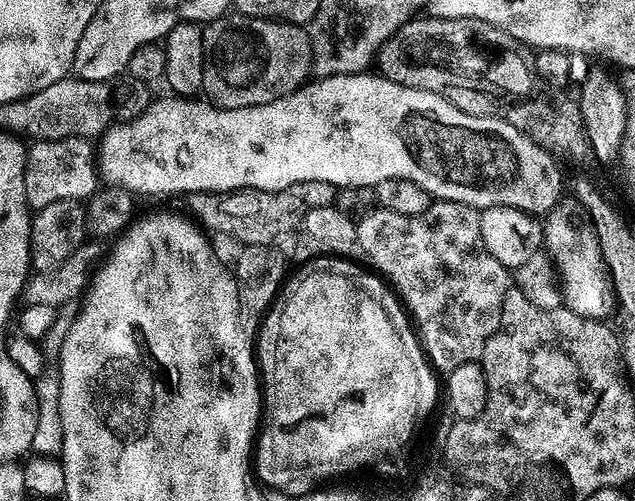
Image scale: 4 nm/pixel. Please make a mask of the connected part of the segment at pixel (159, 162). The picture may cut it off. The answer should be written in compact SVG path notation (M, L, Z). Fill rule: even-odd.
M379 73L317 78L281 99L242 109L217 107L200 97L181 97L175 93L165 96L165 99L153 98L141 115L113 122L99 136L94 160L99 178L107 186L126 189L134 197L195 197L201 193L242 189L281 191L302 181L326 181L338 189L375 187L378 181L402 177L422 185L436 201L458 201L477 209L509 207L537 217L546 216L562 199L561 164L549 151L514 129L514 125L489 115L471 115L450 105L438 93L398 85Z

